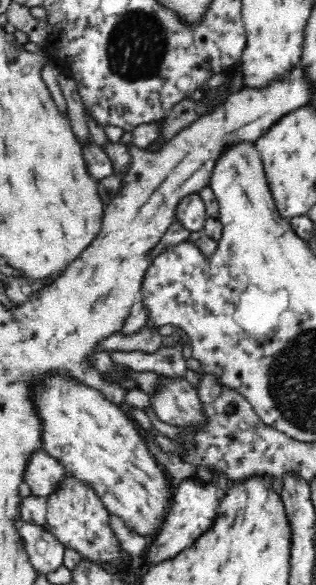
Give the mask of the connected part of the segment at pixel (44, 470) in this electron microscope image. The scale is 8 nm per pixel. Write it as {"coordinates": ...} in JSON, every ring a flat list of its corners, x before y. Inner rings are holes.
{"coordinates":[[37,449,33,451,26,460,22,474,22,482,31,489,31,495,47,497,56,484,67,475,64,466,49,453]]}

